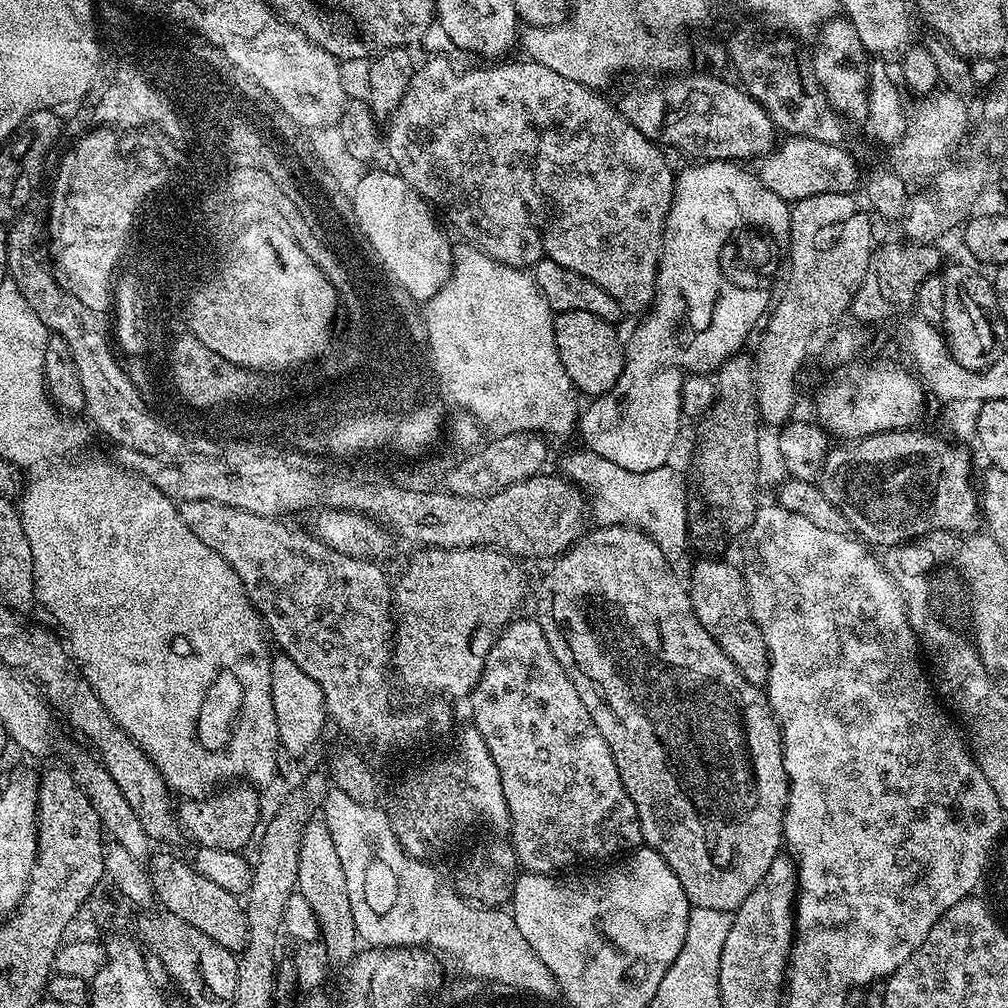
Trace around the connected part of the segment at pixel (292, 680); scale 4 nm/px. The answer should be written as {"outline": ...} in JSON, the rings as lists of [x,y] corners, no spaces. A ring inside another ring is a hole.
{"outline":[[[277,653],[272,663],[272,698],[279,727],[279,743],[292,756],[304,755],[320,738],[328,724],[325,696],[321,687],[284,653]]]}

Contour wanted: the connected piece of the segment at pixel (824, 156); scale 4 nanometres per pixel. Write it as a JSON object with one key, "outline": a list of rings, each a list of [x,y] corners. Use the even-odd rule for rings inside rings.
{"outline":[[[795,134],[781,139],[779,143],[773,147],[772,153],[759,161],[758,175],[760,181],[762,181],[766,187],[770,190],[774,190],[774,194],[778,194],[781,198],[789,202],[795,202],[802,198],[814,198],[818,194],[842,194],[843,196],[847,196],[855,193],[857,191],[855,188],[858,187],[859,184],[861,187],[862,184],[862,172],[860,176],[860,168],[856,165],[855,158],[844,149],[844,146],[818,142],[809,136],[797,136]]]}

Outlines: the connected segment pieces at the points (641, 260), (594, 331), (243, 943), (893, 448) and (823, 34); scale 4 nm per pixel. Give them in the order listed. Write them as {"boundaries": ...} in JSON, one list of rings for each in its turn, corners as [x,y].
{"boundaries":[[[[433,55],[428,58],[421,68],[417,67],[412,73],[412,80],[408,83],[406,94],[402,98],[402,102],[398,106],[398,110],[394,110],[390,119],[387,121],[388,132],[386,128],[386,152],[388,148],[388,156],[392,159],[391,167],[402,177],[402,179],[411,186],[414,191],[423,196],[428,201],[429,205],[441,208],[448,215],[448,220],[465,236],[469,245],[475,246],[480,251],[492,256],[498,262],[508,264],[512,268],[531,269],[539,260],[552,260],[558,266],[566,266],[570,270],[574,270],[578,274],[582,274],[586,278],[590,278],[590,282],[594,282],[598,286],[602,286],[602,290],[606,290],[606,294],[610,294],[618,303],[625,313],[640,312],[639,314],[647,313],[652,307],[656,298],[656,271],[660,269],[660,251],[662,250],[662,242],[664,241],[664,223],[668,217],[668,211],[672,205],[672,185],[674,183],[674,168],[668,165],[668,160],[663,156],[661,149],[657,147],[653,141],[647,140],[642,133],[629,122],[626,117],[621,116],[617,105],[612,104],[608,100],[603,100],[599,91],[582,86],[578,82],[570,82],[570,78],[562,78],[562,74],[556,73],[554,70],[549,70],[546,66],[542,66],[538,62],[527,58],[519,58],[513,64],[504,64],[508,62],[498,62],[494,68],[472,68],[469,72],[459,72],[454,65],[451,64],[451,59],[443,56]]],[[[586,310],[561,312],[555,317],[556,329],[554,342],[558,346],[558,358],[570,374],[570,382],[577,393],[588,395],[588,398],[604,396],[618,382],[624,369],[626,355],[625,345],[616,337],[617,329]]],[[[168,852],[155,856],[156,853],[150,860],[150,875],[159,907],[182,918],[182,922],[190,922],[190,926],[198,926],[198,930],[214,938],[218,946],[226,946],[226,950],[237,954],[243,953],[248,947],[248,913],[238,896],[200,874],[187,859],[179,860]]],[[[879,432],[827,453],[823,494],[850,522],[853,533],[869,545],[881,544],[887,550],[931,532],[972,534],[981,527],[982,509],[977,485],[972,485],[967,447],[918,433]]],[[[837,14],[820,25],[820,31],[815,37],[816,53],[810,56],[812,72],[816,75],[816,81],[826,94],[830,106],[845,121],[868,119],[868,76],[870,67],[870,55],[863,48],[858,31],[851,21],[843,15]]]]}

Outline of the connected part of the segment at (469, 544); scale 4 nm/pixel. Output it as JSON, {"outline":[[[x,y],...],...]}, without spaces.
{"outline":[[[537,474],[531,476],[530,479],[518,482],[514,486],[510,486],[501,492],[495,492],[495,494],[492,496],[453,496],[449,492],[445,492],[442,496],[421,496],[413,495],[413,489],[410,492],[401,492],[397,491],[396,487],[363,487],[358,493],[358,510],[362,515],[370,516],[373,520],[387,526],[393,533],[395,533],[397,537],[400,535],[405,536],[405,538],[408,540],[413,540],[413,542],[416,543],[416,546],[423,546],[425,548],[501,548],[504,552],[508,552],[517,558],[525,558],[524,556],[537,556],[537,558],[540,560],[546,559],[547,556],[556,558],[567,552],[573,544],[577,543],[577,541],[579,541],[581,537],[585,535],[586,527],[584,528],[584,523],[589,523],[590,520],[590,504],[583,491],[577,488],[571,480],[560,474],[555,474],[556,476],[544,475],[545,474]]]}

